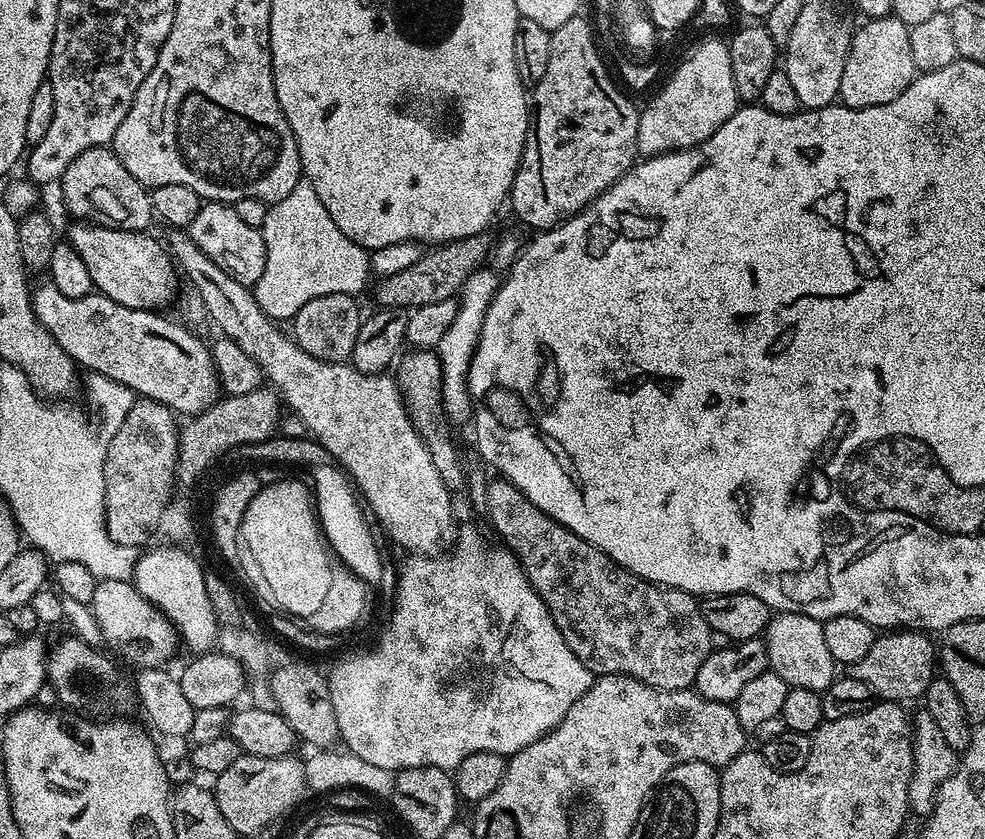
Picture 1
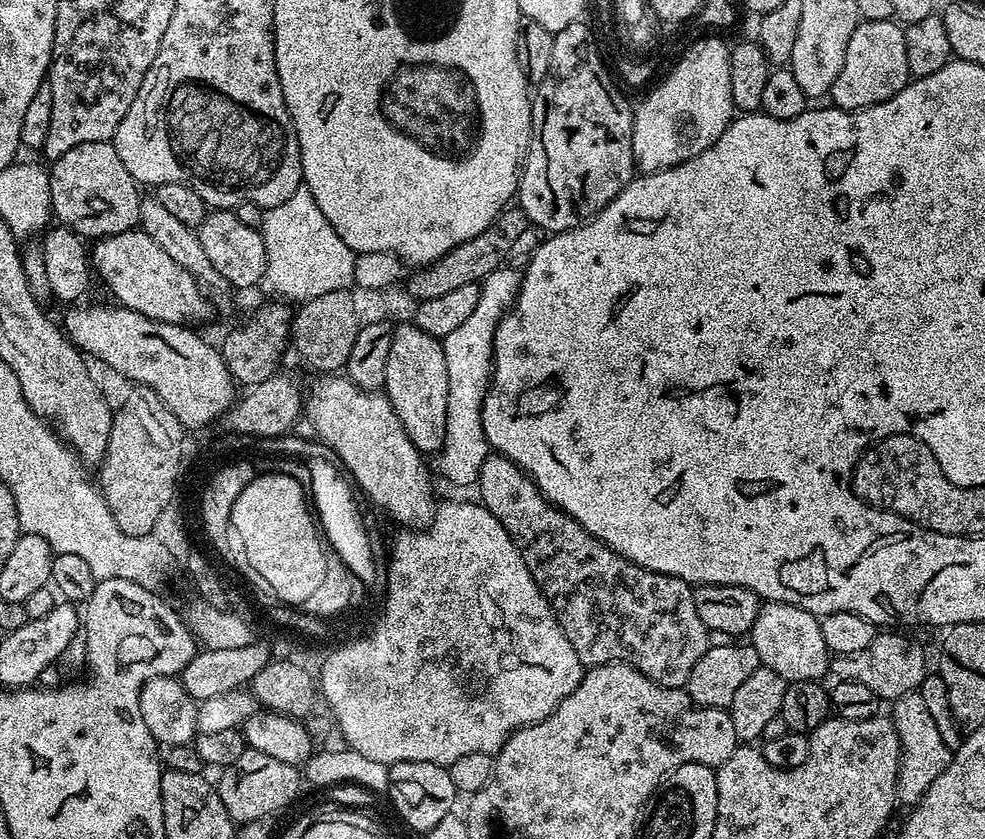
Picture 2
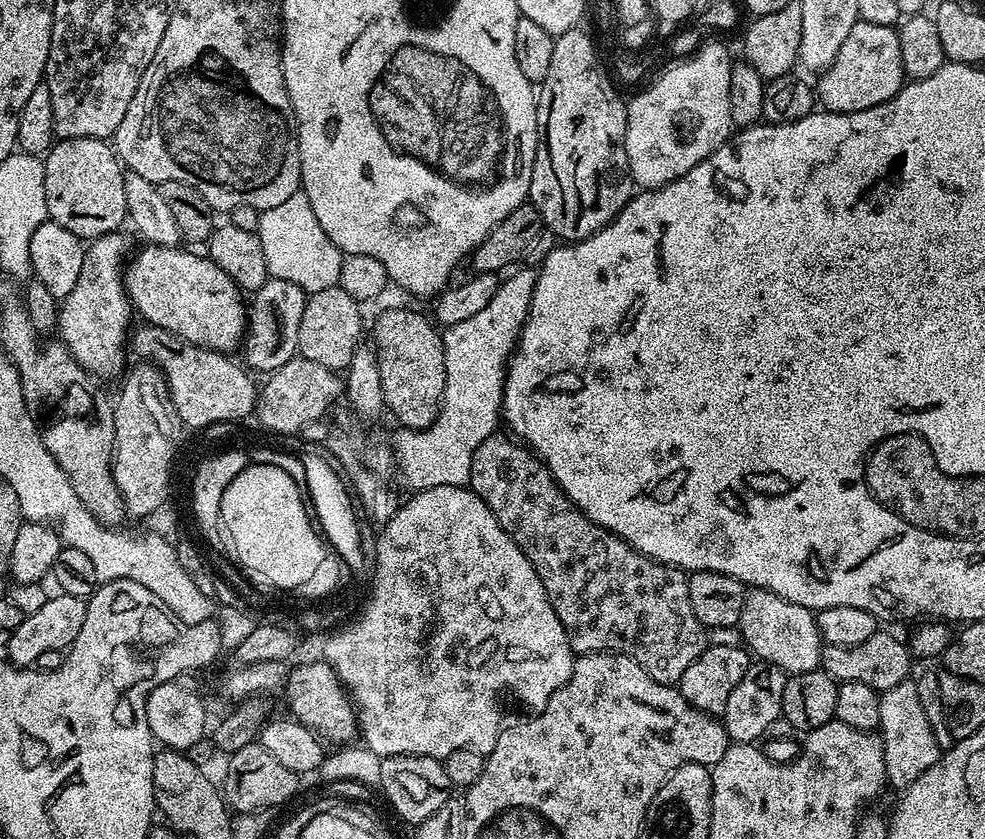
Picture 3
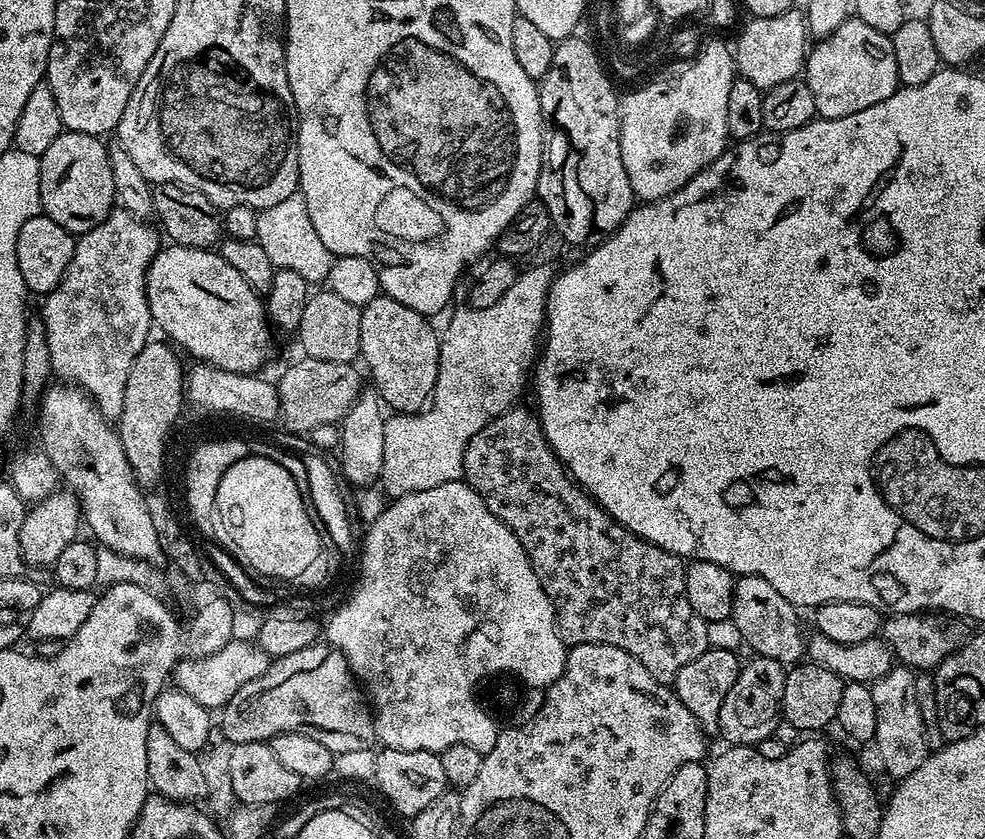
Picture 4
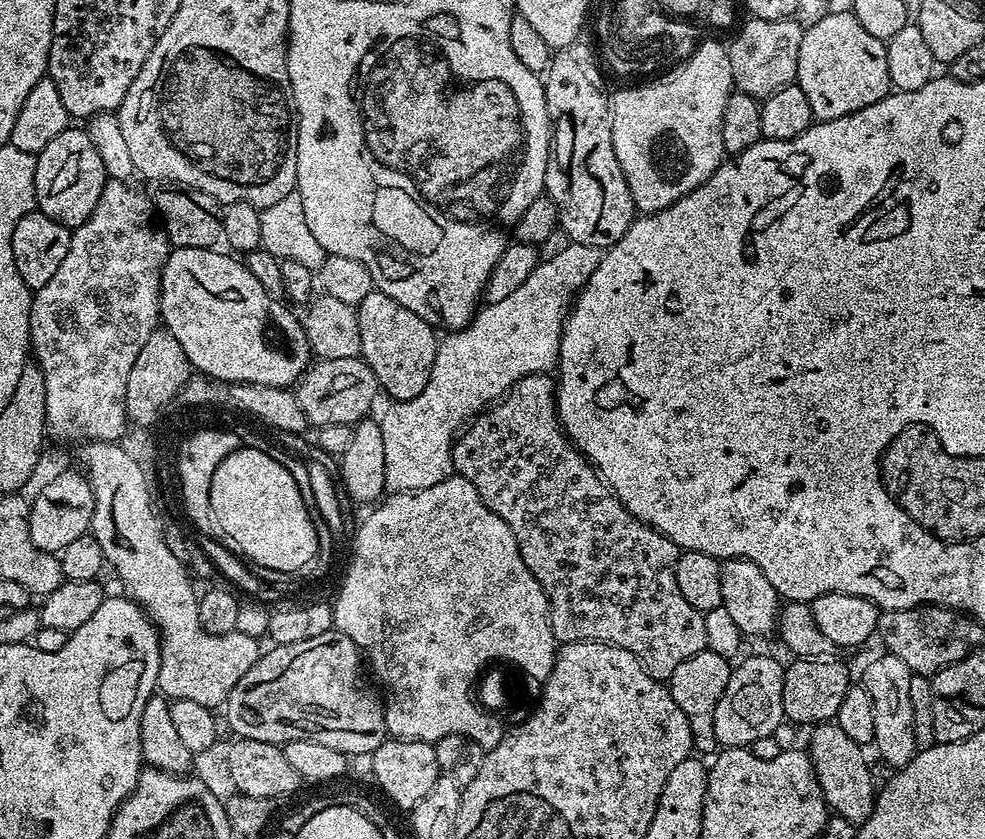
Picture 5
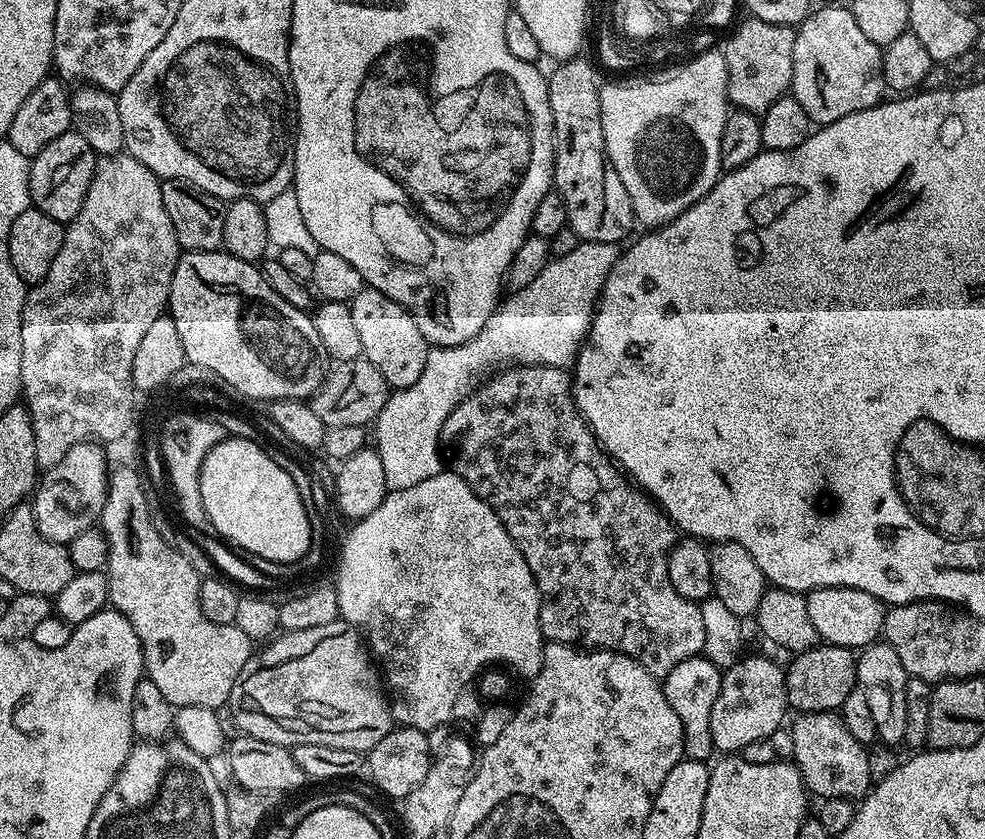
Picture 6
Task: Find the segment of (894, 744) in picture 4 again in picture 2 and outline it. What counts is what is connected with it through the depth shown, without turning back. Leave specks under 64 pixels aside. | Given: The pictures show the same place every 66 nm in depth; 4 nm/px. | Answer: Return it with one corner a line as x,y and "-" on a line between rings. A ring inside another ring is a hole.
919,691
891,701
890,708
890,718
894,722
894,730
898,730
900,743
896,798
901,805
915,806
920,803
926,790
930,790
930,782
934,782
934,778
938,778
938,774
946,770
954,752
946,746
946,742
942,742
942,737
938,735
938,726
934,726
934,718
930,718
930,710
926,707
926,702
922,702

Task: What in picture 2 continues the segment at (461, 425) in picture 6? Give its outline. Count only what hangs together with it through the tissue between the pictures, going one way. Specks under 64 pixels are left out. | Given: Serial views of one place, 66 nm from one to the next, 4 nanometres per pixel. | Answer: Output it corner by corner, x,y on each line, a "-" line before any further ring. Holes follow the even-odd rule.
503,454
488,455
486,462
482,462
482,470
480,471
478,481
479,488
479,503
488,508
490,514
494,514
494,518
498,518
498,522
502,522
502,526
506,530
506,534
510,534
514,546
518,546
518,554
522,554
522,562
526,562
534,582
538,582
542,594
550,602
552,613
558,618
566,638
570,638
570,646
574,646
574,654
578,654
580,661
588,668
597,668
599,664
614,664
617,662
633,664
642,674
646,674
646,678
650,678
656,684
661,684
667,688
684,688
687,685
690,678
690,670
694,670
694,662
698,662
698,658
702,658
702,654
706,654
706,650
709,647
709,630
702,622
702,618
698,618
698,610
694,610
693,585
687,584
676,576
667,576
666,574
658,574
657,572
646,570
642,566
630,562
625,556
620,556
617,552
613,552
607,544
591,536
570,514
566,514
556,505
551,504
540,492
540,487
538,487
536,481
523,468
518,467
509,456

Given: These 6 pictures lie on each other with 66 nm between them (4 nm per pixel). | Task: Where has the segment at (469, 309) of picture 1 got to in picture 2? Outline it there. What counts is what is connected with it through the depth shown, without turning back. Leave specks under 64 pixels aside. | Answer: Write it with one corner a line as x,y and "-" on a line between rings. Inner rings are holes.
505,266
494,270
480,284
480,297
478,306
474,306
474,311
462,326
456,327
451,334
446,334
442,338
446,362
448,363
448,381
450,382
450,394
448,395
448,405
446,406
446,434
444,435
444,445
441,446
438,455
435,457
436,468
452,484
464,488
467,484
475,485
480,478
482,462
490,454
488,439
482,426
482,406
484,405
484,395
488,393
490,383
490,373
492,370
492,343
496,327
504,313
512,307
514,301
520,295
520,282
522,272
519,267

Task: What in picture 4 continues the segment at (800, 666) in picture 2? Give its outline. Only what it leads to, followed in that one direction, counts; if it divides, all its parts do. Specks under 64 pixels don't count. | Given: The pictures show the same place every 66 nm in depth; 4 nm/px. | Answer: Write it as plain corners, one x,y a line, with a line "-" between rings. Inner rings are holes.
742,576
733,583
732,589
734,598
730,618
734,626
738,626
738,634
742,634
744,644
752,647
756,656
777,660
785,666
795,665
806,652
806,632
804,636
800,629
801,613
796,605
786,602
786,598
766,582
766,578

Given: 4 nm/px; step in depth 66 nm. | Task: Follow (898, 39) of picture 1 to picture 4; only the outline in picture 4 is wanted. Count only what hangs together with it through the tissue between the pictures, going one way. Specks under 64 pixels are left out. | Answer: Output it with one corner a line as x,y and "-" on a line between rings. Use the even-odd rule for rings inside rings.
855,18
844,20
838,30
811,45
802,79
810,86
810,94
814,94
816,115
821,120
858,114
858,110
866,110
866,106
886,102
886,98
901,87
891,36

